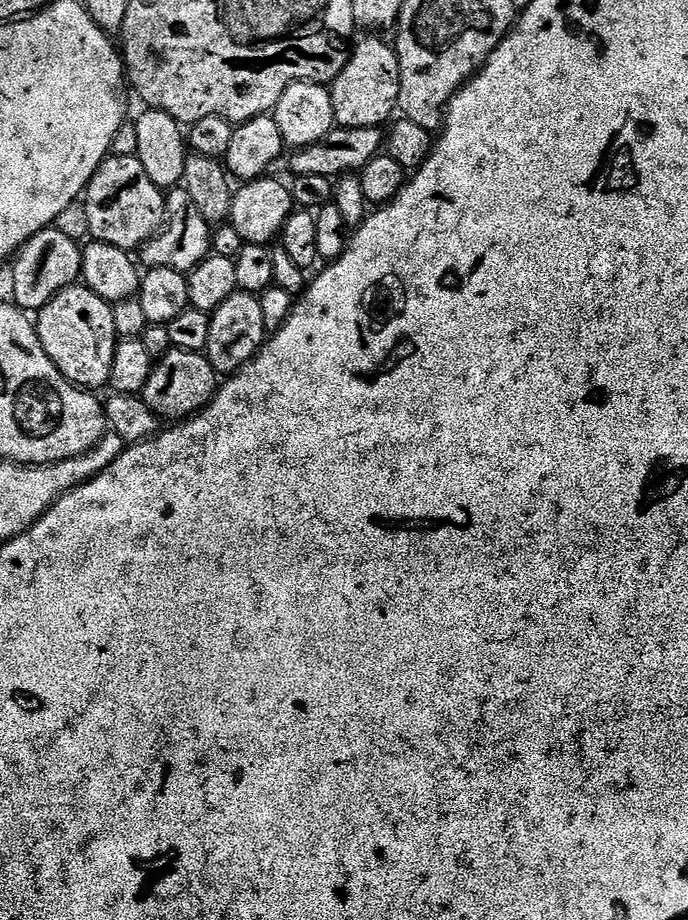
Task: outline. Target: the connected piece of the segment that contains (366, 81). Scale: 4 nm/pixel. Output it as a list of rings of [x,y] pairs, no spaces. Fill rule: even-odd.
[[[368,34],[372,36],[360,37],[355,41],[353,48],[351,49],[350,55],[348,57],[348,62],[343,70],[331,81],[329,92],[331,94],[331,102],[334,106],[334,114],[336,118],[336,124],[339,127],[375,127],[376,125],[382,124],[392,112],[395,113],[397,109],[399,98],[400,98],[400,63],[397,60],[397,54],[395,49],[388,43],[388,45],[380,38],[376,37],[379,35]]]

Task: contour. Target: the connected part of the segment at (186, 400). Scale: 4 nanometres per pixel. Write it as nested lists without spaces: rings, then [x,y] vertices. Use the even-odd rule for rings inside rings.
[[[171,347],[153,363],[142,398],[157,417],[164,419],[165,416],[168,422],[180,422],[211,404],[217,387],[218,373],[204,352]]]

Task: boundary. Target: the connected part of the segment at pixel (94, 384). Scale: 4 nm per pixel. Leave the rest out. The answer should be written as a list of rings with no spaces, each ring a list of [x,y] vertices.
[[[83,286],[62,289],[39,309],[34,323],[40,345],[71,384],[85,390],[105,387],[110,378],[118,337],[114,330],[112,304]]]

